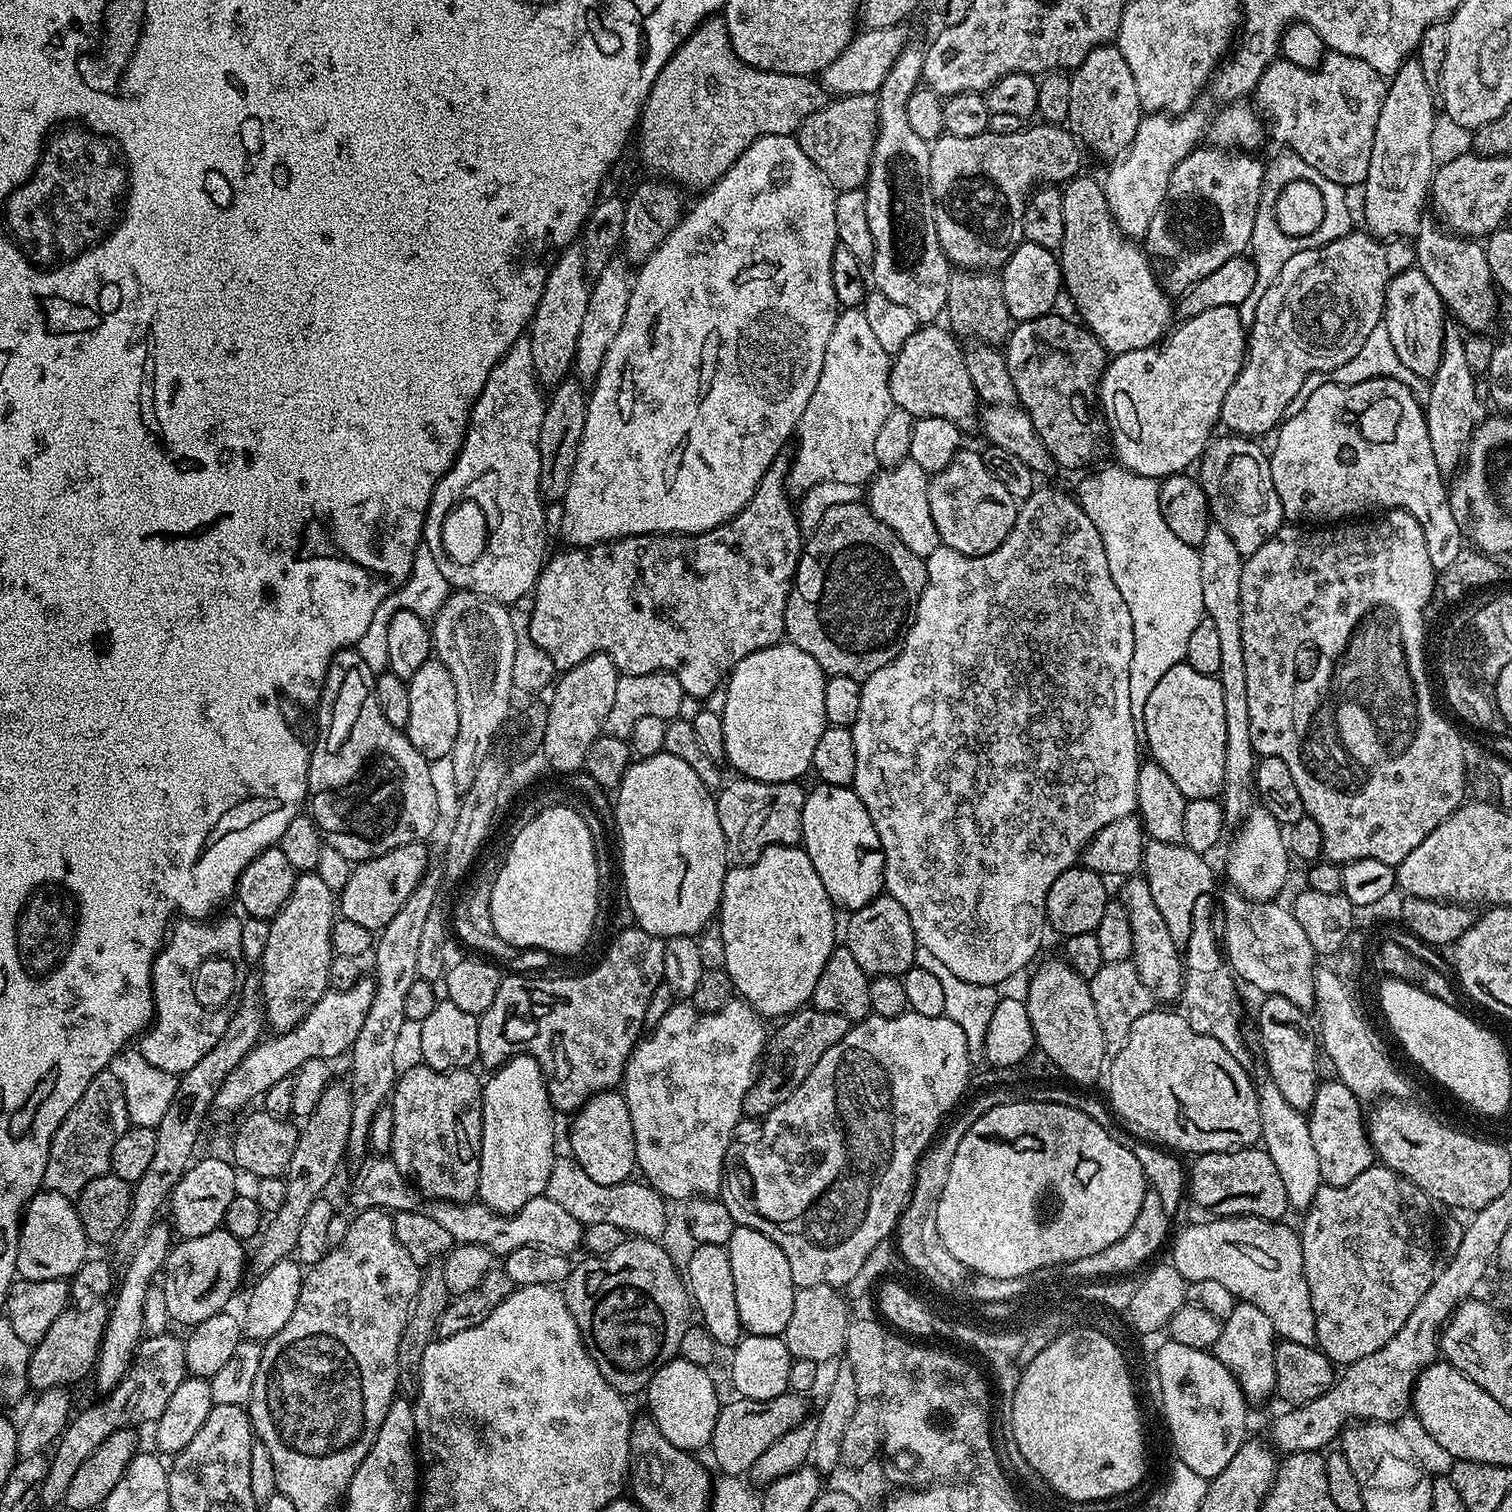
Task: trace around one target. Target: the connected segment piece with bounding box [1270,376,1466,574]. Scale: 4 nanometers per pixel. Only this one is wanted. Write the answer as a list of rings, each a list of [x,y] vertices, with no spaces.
[[[1379,376],[1373,380],[1363,380],[1357,384],[1333,384],[1331,382],[1317,383],[1315,391],[1302,402],[1301,408],[1279,425],[1275,433],[1276,445],[1270,448],[1270,474],[1274,478],[1274,490],[1278,490],[1278,498],[1282,502],[1285,521],[1288,522],[1344,522],[1349,518],[1356,518],[1363,508],[1380,508],[1376,510],[1387,510],[1390,508],[1401,508],[1414,518],[1418,518],[1418,526],[1422,526],[1422,534],[1426,534],[1426,551],[1430,553],[1430,566],[1438,574],[1443,574],[1446,566],[1454,563],[1454,557],[1466,546],[1464,529],[1454,518],[1454,510],[1448,501],[1450,491],[1446,483],[1446,477],[1438,470],[1438,462],[1434,462],[1434,450],[1430,450],[1430,434],[1426,430],[1426,418],[1424,408],[1416,401],[1417,393],[1409,388],[1407,384],[1391,380],[1385,376]]]

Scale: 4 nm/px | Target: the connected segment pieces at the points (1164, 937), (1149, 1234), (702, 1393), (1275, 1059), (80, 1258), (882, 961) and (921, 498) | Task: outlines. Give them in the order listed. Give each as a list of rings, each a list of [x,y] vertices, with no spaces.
[[[1133,874],[1123,881],[1118,893],[1120,903],[1126,906],[1126,914],[1130,918],[1130,934],[1132,935],[1132,965],[1138,970],[1138,978],[1150,990],[1157,1001],[1179,1001],[1180,992],[1184,989],[1184,961],[1181,949],[1170,938],[1170,930],[1162,919],[1162,910],[1150,895],[1150,886],[1143,875]]]
[[[1151,1190],[1145,1191],[1144,1201],[1138,1210],[1138,1218],[1134,1218],[1134,1226],[1130,1226],[1130,1230],[1126,1230],[1126,1234],[1118,1238],[1118,1242],[1110,1242],[1106,1250],[1098,1250],[1098,1254],[1090,1254],[1063,1265],[1063,1275],[1067,1279],[1069,1276],[1072,1282],[1095,1281],[1097,1278],[1124,1278],[1134,1273],[1132,1271],[1135,1268],[1143,1269],[1153,1259],[1151,1256],[1163,1246],[1164,1239],[1166,1239],[1165,1244],[1169,1239],[1168,1220],[1170,1220],[1170,1214],[1162,1206],[1158,1194]]]
[[[677,1358],[663,1364],[654,1374],[654,1378],[650,1378],[646,1389],[647,1415],[652,1417],[658,1430],[662,1430],[662,1434],[666,1434],[666,1442],[674,1442],[674,1446],[678,1446],[684,1452],[696,1454],[699,1453],[699,1448],[707,1449],[712,1443],[714,1422],[718,1422],[722,1397],[716,1393],[716,1384],[712,1381],[710,1373],[708,1368],[694,1366],[694,1362],[686,1362]]]
[[[1265,995],[1260,1004],[1260,1009],[1256,1012],[1256,1028],[1260,1031],[1260,1048],[1264,1051],[1264,1064],[1268,1067],[1267,1079],[1278,1086],[1282,1098],[1294,1106],[1294,1110],[1307,1113],[1312,1107],[1312,1095],[1316,1093],[1318,1077],[1316,1077],[1316,1052],[1318,1056],[1318,1036],[1308,1025],[1309,1013],[1303,1008],[1299,1008],[1289,998],[1282,996]]]
[[[41,1190],[32,1196],[22,1213],[16,1251],[16,1274],[19,1279],[68,1280],[90,1256],[90,1245],[82,1230],[73,1197]]]
[[[887,894],[876,896],[847,918],[848,925],[845,928],[843,925],[842,928],[843,943],[850,950],[850,954],[854,954],[858,966],[862,966],[868,977],[903,977],[905,972],[914,967],[918,947],[914,926],[910,926],[910,914],[902,910],[895,898]]]
[[[906,459],[898,462],[898,466],[877,471],[866,488],[868,509],[875,514],[902,542],[906,542],[914,554],[927,558],[934,550],[941,547],[940,535],[934,526],[934,518],[930,518],[930,498],[928,497],[928,481],[930,474],[918,466],[918,462]]]

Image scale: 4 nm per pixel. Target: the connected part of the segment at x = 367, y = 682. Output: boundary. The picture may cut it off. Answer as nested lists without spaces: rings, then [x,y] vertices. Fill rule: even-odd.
[[[355,647],[344,648],[334,658],[328,667],[328,673],[324,679],[324,690],[320,694],[320,737],[313,743],[310,748],[308,757],[308,798],[307,807],[310,809],[310,815],[316,821],[317,828],[326,837],[326,844],[338,850],[342,857],[351,862],[369,860],[375,856],[386,854],[391,848],[397,848],[403,844],[415,844],[417,842],[427,841],[428,835],[436,828],[436,819],[440,816],[440,800],[436,797],[436,784],[432,781],[433,765],[415,746],[410,742],[407,731],[395,728],[390,722],[386,722],[386,714],[382,714],[382,706],[378,706],[376,697],[376,678],[377,673],[366,666],[362,654],[358,654]],[[352,792],[356,792],[356,805],[353,806],[352,812],[348,812],[348,799],[351,798]],[[368,832],[376,832],[376,840],[367,840]]]

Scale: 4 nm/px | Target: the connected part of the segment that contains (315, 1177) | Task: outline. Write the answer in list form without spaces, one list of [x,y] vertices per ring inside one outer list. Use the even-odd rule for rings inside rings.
[[[333,1082],[322,1090],[322,1098],[318,1098],[318,1106],[303,1121],[299,1129],[300,1137],[294,1146],[294,1154],[290,1157],[290,1166],[284,1173],[285,1201],[278,1210],[267,1217],[255,1245],[256,1253],[250,1256],[250,1272],[253,1277],[266,1274],[270,1266],[289,1259],[298,1246],[298,1233],[307,1211],[315,1200],[325,1195],[324,1187],[336,1176],[340,1163],[346,1160],[348,1134],[350,1132],[350,1106],[352,1105],[352,1089],[347,1083]]]

